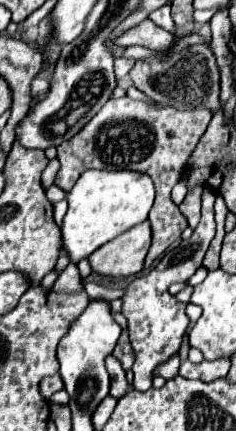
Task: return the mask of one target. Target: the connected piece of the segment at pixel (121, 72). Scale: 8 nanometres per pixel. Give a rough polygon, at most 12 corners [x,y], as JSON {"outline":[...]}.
{"outline":[[114,60],[118,80],[132,70],[136,60]]}

